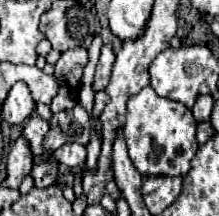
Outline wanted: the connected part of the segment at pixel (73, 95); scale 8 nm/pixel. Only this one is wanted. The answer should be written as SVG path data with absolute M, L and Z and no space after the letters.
M84 47L68 49L60 55L58 63L54 65L54 77L58 79L60 87L50 103L52 113L72 109L72 105L78 103L78 83L86 63L88 63L88 51Z

